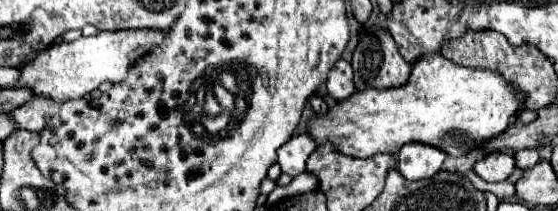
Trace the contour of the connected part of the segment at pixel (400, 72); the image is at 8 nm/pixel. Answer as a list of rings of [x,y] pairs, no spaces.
[[[373,26],[373,28],[365,28],[361,34],[361,40],[353,52],[353,72],[355,72],[355,86],[357,90],[365,90],[367,86],[371,88],[391,88],[391,86],[403,86],[409,76],[411,76],[411,68],[413,64],[407,62],[397,46],[395,40],[391,38],[389,30]]]

